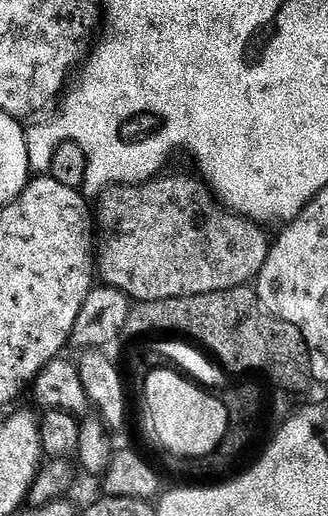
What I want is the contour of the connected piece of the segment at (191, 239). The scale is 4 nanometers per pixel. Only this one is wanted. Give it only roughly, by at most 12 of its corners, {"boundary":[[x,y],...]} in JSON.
{"boundary":[[204,182],[109,185],[95,271],[133,301],[252,284],[260,222]]}

